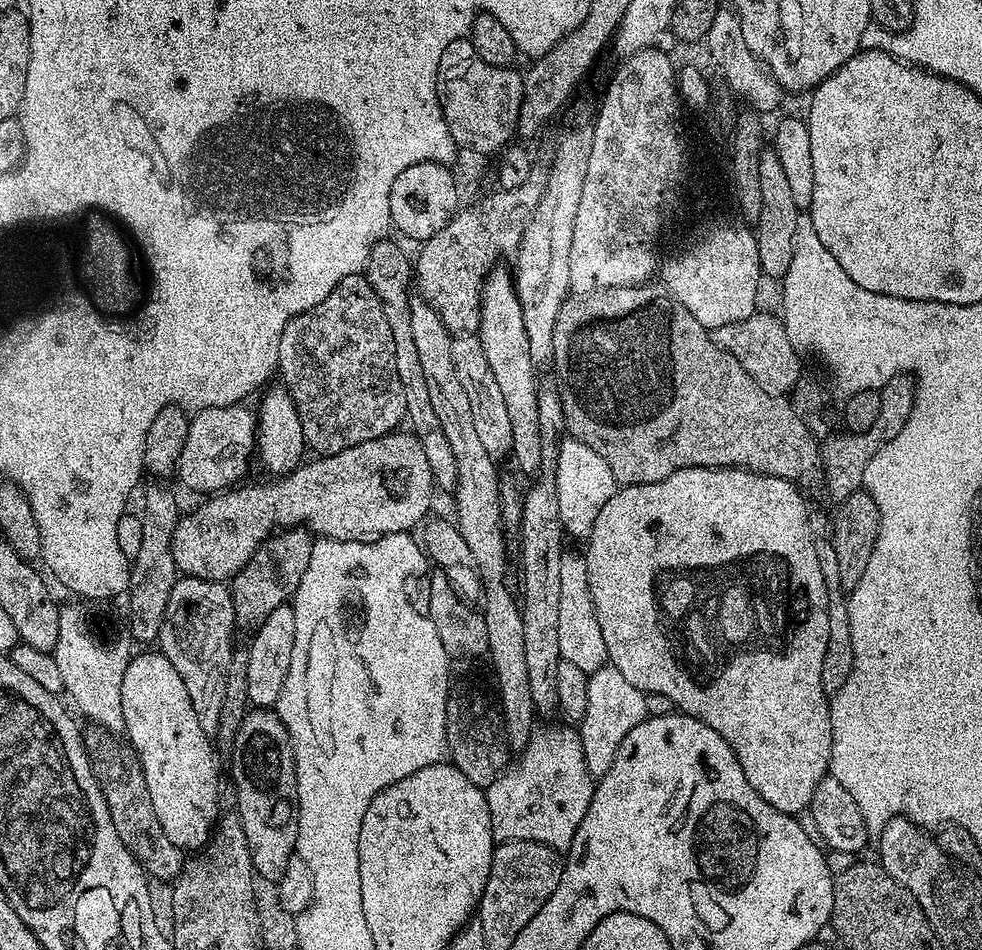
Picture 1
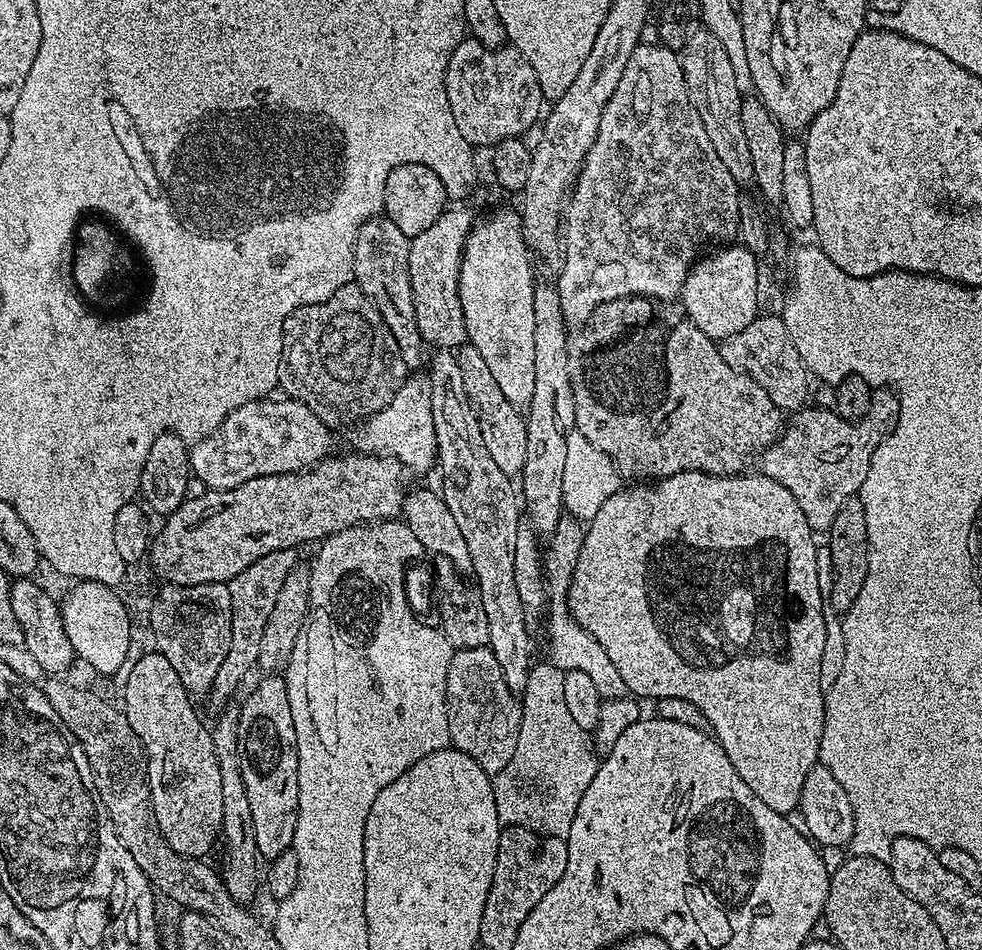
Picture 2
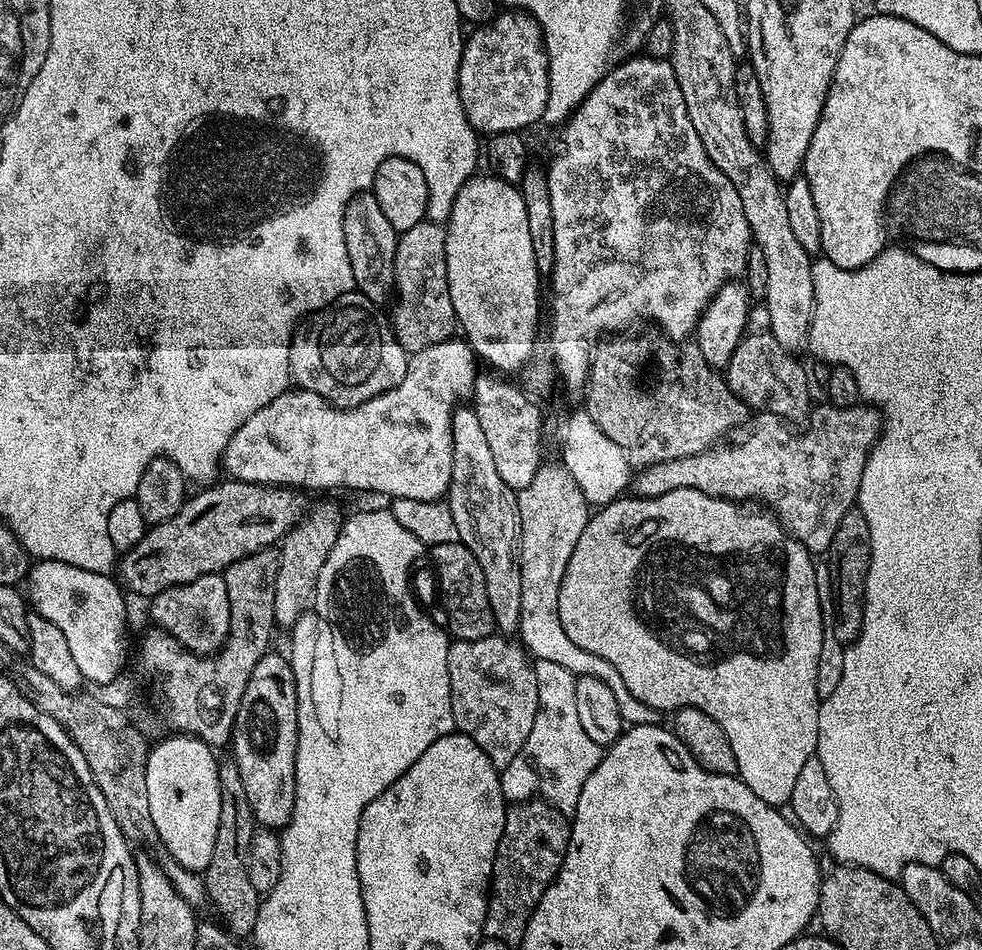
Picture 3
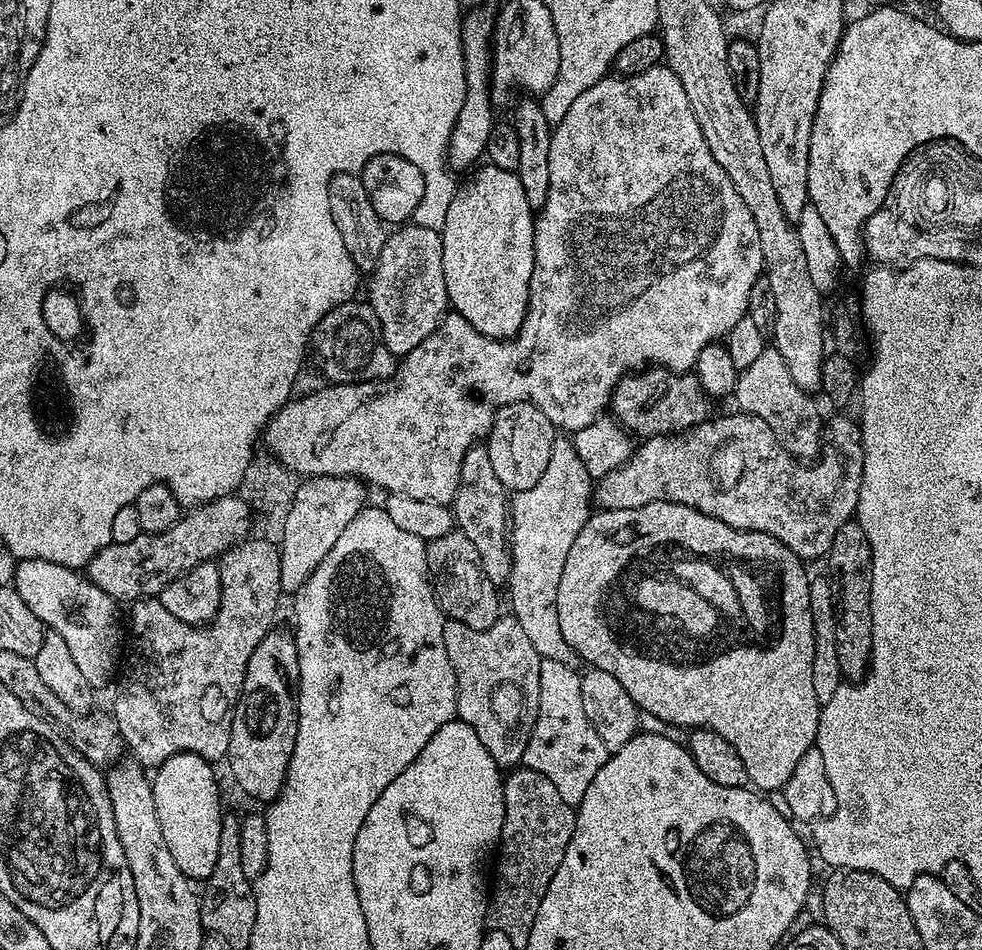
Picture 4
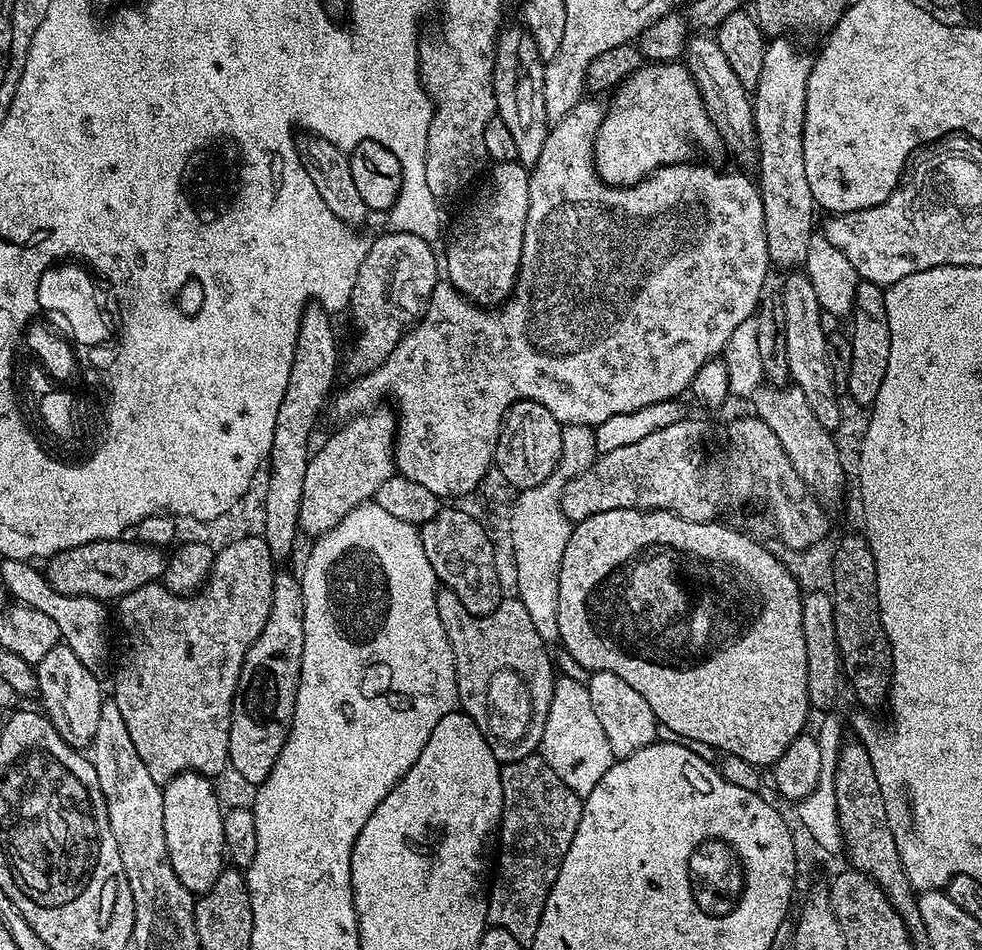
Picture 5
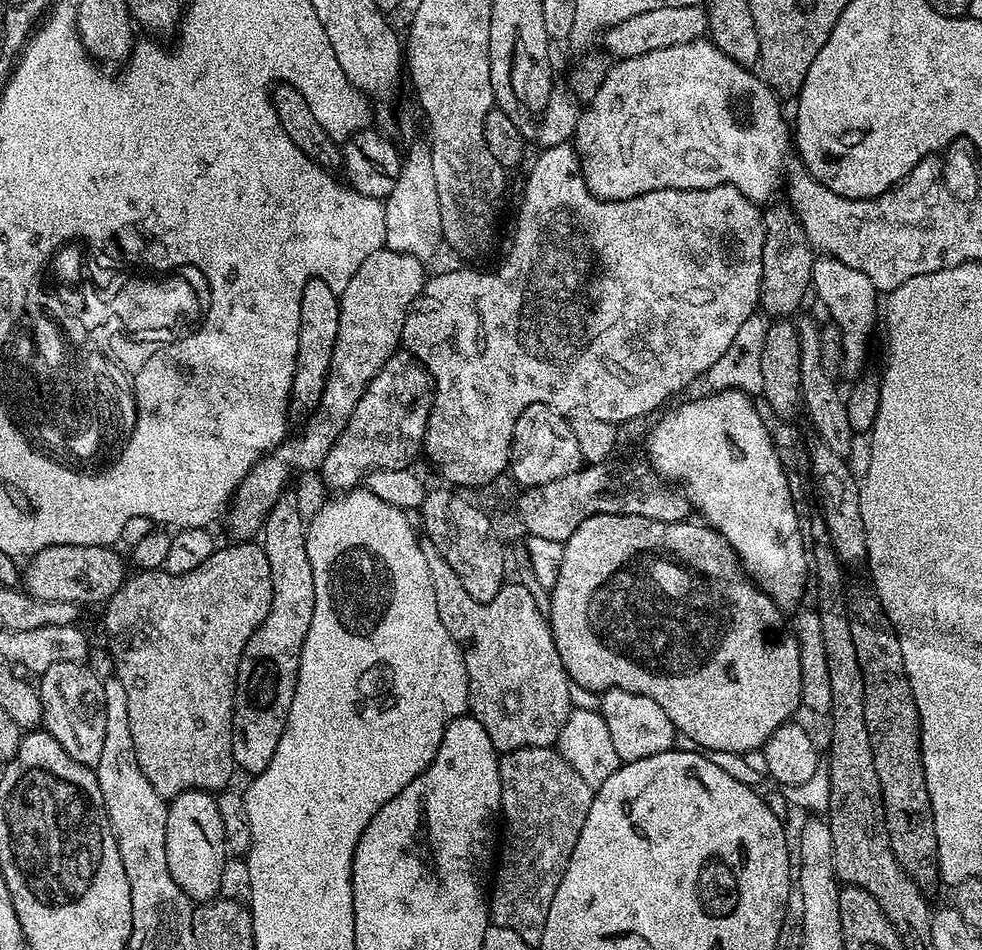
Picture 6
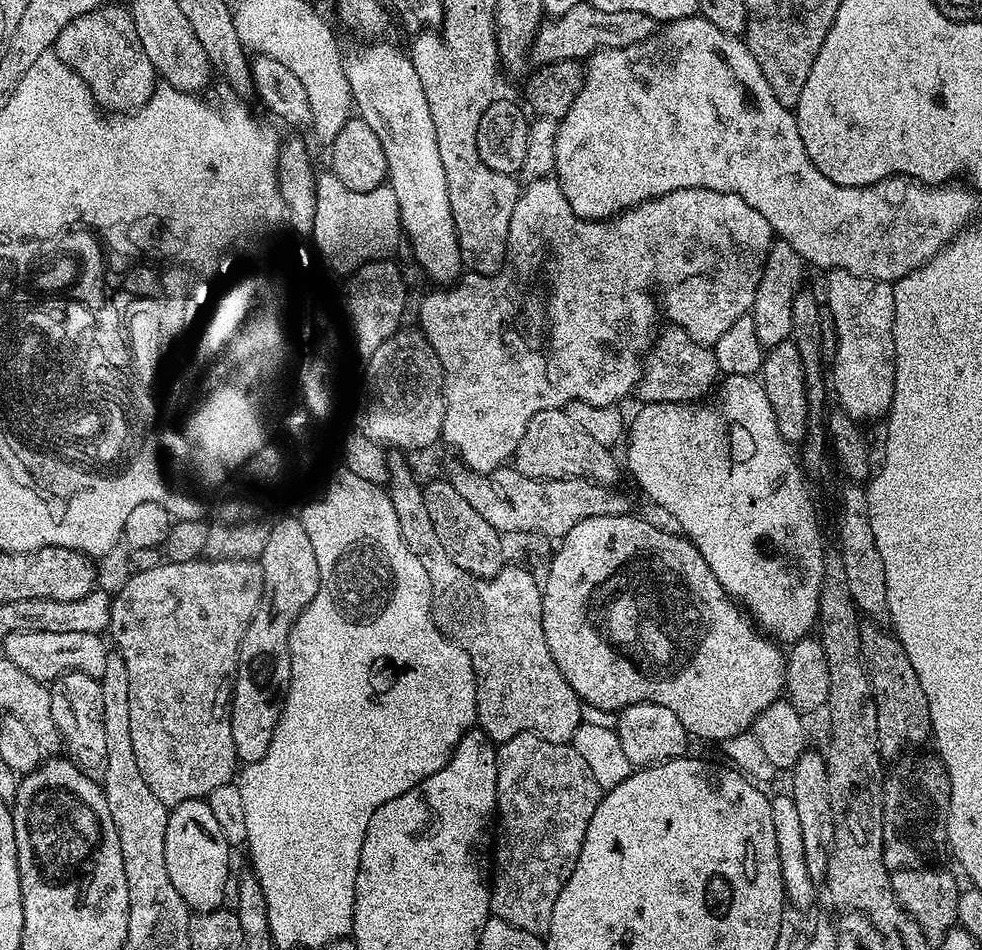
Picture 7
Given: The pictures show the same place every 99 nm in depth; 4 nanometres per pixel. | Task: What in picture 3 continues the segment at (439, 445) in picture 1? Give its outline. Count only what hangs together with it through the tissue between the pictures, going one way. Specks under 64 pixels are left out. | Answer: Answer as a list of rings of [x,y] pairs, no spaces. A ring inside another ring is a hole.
[[[371,191],[354,196],[344,211],[342,230],[346,234],[346,254],[350,258],[350,270],[354,270],[354,288],[375,304],[384,306],[393,299],[396,279],[394,278],[394,258],[398,234],[394,226],[382,214]]]

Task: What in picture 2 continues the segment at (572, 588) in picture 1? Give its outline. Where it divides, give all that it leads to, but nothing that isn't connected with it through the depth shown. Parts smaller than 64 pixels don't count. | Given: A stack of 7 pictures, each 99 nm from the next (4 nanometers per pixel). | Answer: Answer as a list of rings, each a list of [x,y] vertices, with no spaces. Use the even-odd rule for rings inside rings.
[[[561,516],[558,526],[550,533],[552,540],[548,544],[548,553],[544,556],[544,580],[540,577],[540,548],[536,545],[535,535],[521,534],[514,554],[514,582],[518,582],[518,594],[522,594],[525,609],[540,608],[544,604],[544,592],[548,595],[548,652],[551,663],[561,672],[582,670],[582,674],[590,674],[594,686],[598,686],[598,694],[604,700],[613,700],[628,692],[626,682],[622,682],[622,674],[618,674],[614,662],[610,662],[606,650],[598,643],[594,634],[582,632],[576,626],[568,612],[568,583],[572,581],[572,571],[578,562],[578,554],[582,550],[585,529],[581,521],[571,516]]]

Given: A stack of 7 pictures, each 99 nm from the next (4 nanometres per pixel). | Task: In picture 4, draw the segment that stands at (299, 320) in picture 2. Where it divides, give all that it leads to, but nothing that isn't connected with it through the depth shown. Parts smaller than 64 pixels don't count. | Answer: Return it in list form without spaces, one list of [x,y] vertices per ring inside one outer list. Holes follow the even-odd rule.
[[[353,298],[330,310],[312,331],[310,352],[316,355],[316,364],[328,384],[380,382],[396,370],[397,357],[380,337],[380,323],[374,310],[366,302],[358,301]]]

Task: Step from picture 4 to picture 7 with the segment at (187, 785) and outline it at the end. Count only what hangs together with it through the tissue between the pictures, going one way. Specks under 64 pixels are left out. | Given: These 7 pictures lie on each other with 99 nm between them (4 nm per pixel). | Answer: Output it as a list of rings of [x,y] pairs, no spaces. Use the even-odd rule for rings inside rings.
[[[207,799],[187,800],[171,809],[166,822],[166,870],[174,890],[182,894],[193,913],[215,912],[228,888],[230,845],[218,826]]]

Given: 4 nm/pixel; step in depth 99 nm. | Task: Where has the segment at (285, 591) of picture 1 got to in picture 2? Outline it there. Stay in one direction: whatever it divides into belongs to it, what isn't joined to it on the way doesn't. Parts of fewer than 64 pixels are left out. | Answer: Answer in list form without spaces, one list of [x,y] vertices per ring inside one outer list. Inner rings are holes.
[[[297,549],[274,550],[266,554],[266,558],[258,558],[258,562],[250,562],[242,574],[229,580],[228,589],[232,591],[232,637],[230,650],[226,650],[226,662],[218,670],[218,678],[210,693],[210,700],[216,706],[223,706],[233,699],[232,696],[240,688],[248,668],[258,665],[258,654],[262,650],[262,633],[266,631],[266,622],[270,622],[270,614],[274,610],[274,602],[278,602],[278,594],[290,574],[290,570],[298,567]]]

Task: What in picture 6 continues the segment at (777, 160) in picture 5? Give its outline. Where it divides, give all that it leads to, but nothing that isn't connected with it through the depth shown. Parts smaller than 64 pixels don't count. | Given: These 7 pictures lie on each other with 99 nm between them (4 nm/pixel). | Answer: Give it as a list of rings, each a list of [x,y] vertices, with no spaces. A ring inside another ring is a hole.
[[[769,203],[762,212],[764,241],[762,242],[762,282],[760,283],[759,307],[765,308],[772,318],[792,318],[799,310],[804,295],[809,295],[812,286],[814,253],[802,230],[802,222],[798,222],[794,209],[787,203],[776,203]]]

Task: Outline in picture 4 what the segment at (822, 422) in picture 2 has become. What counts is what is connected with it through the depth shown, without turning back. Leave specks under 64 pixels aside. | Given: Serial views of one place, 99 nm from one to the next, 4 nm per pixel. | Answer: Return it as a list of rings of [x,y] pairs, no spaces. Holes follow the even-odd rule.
[[[735,414],[736,416],[716,416],[702,421],[694,428],[689,428],[686,434],[673,434],[670,436],[650,436],[643,441],[644,444],[635,449],[632,457],[622,466],[618,466],[614,470],[610,470],[610,474],[599,477],[594,484],[594,504],[597,509],[603,510],[634,510],[638,506],[646,506],[650,502],[674,502],[682,506],[690,506],[696,508],[702,514],[706,514],[710,518],[718,518],[722,522],[726,522],[726,526],[736,528],[737,530],[746,530],[747,532],[761,532],[762,534],[770,534],[770,538],[778,538],[778,542],[782,542],[782,546],[786,546],[799,556],[805,562],[811,562],[819,558],[827,557],[830,550],[830,542],[834,542],[834,534],[838,534],[838,526],[842,526],[848,520],[853,519],[858,506],[858,498],[860,497],[860,487],[862,486],[862,462],[864,461],[864,451],[862,450],[862,434],[860,433],[860,425],[855,419],[852,420],[848,416],[836,416],[832,421],[825,423],[822,428],[822,458],[815,462],[801,462],[797,457],[789,454],[783,446],[780,445],[780,439],[774,434],[774,430],[770,430],[770,426],[766,426],[766,422],[762,422],[762,418],[750,416],[747,414]]]

